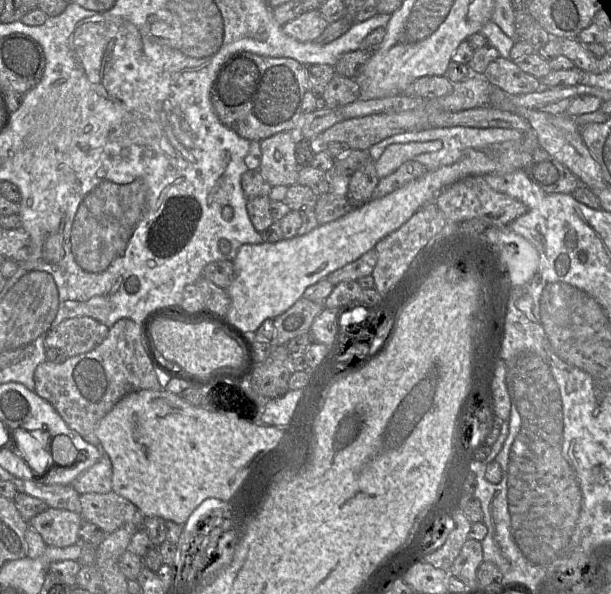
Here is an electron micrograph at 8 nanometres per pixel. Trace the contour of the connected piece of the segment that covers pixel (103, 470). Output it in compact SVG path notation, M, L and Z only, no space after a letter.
M101 445L96 446L101 452L101 459L82 473L72 487L81 495L86 493L106 494L112 491L112 464Z

